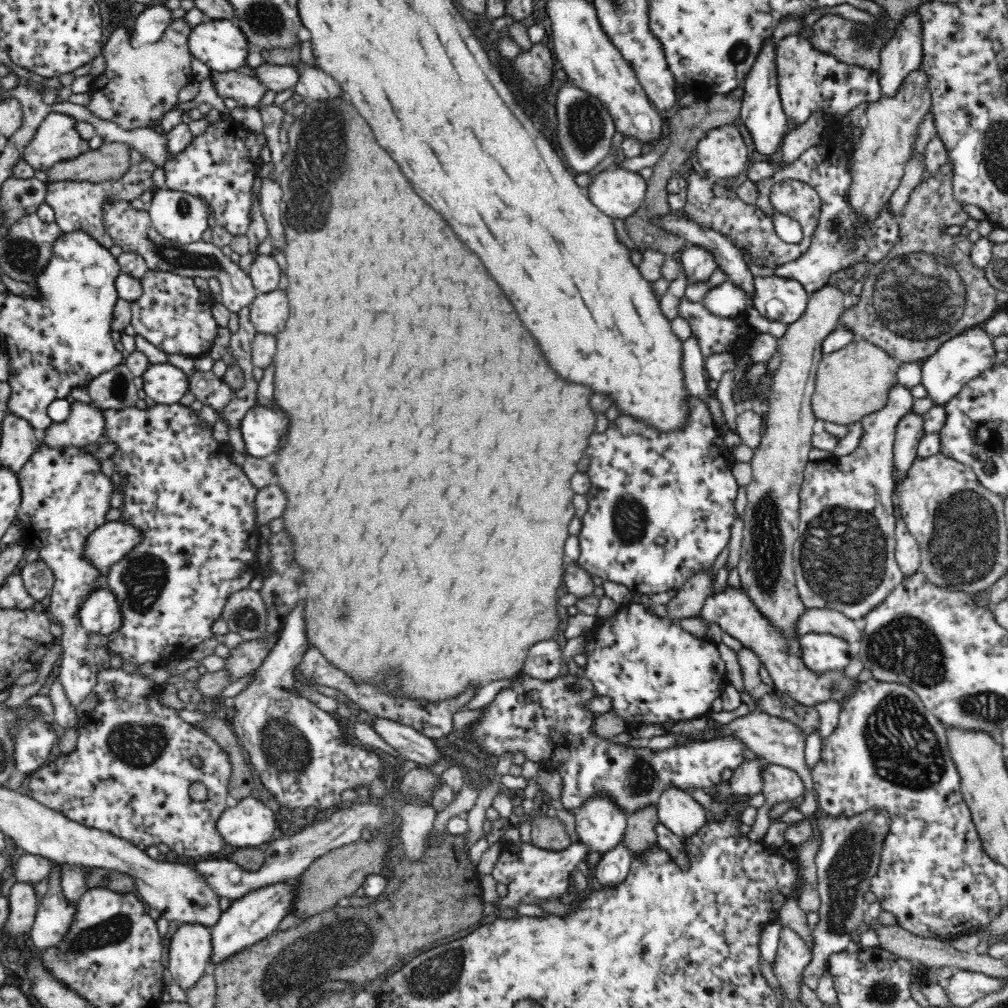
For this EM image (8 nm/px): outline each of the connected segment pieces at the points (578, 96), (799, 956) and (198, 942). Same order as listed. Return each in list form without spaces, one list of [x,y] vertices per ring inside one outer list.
[[[569,79],[558,89],[555,112],[558,121],[556,140],[568,166],[577,173],[589,173],[610,152],[612,136],[617,130],[611,112],[600,99]]]
[[[782,927],[777,954],[772,962],[772,971],[779,986],[790,1000],[800,998],[798,982],[806,966],[812,962],[812,951],[805,941],[790,928]]]
[[[180,924],[170,942],[170,965],[173,980],[185,991],[200,976],[209,972],[212,957],[211,928],[202,924]]]

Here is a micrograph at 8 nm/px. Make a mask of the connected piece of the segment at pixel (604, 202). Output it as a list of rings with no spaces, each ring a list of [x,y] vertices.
[[[617,168],[599,172],[585,191],[604,215],[625,220],[641,206],[646,188],[638,172]]]

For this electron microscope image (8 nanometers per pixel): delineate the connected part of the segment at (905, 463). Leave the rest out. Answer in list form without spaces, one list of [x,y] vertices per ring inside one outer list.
[[[909,412],[897,426],[895,444],[893,447],[893,480],[895,485],[894,495],[900,484],[910,476],[909,470],[917,459],[917,447],[923,438],[923,416]]]

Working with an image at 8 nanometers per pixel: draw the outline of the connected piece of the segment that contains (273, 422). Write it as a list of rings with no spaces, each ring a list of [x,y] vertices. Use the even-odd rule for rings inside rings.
[[[254,405],[254,408],[251,408],[244,416],[240,426],[246,455],[255,458],[265,458],[272,452],[276,452],[280,438],[286,434],[286,428],[288,428],[288,420],[286,420],[286,414],[280,410],[280,407],[276,406],[269,409]]]

